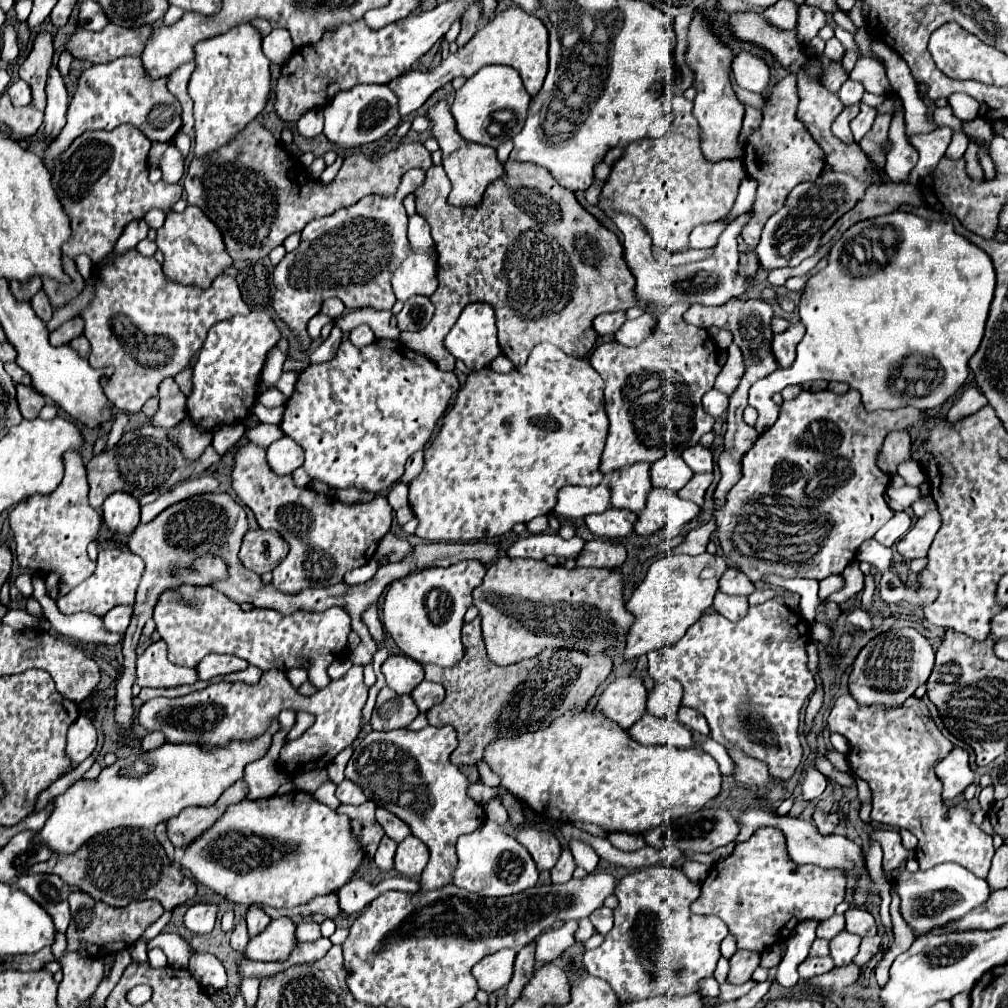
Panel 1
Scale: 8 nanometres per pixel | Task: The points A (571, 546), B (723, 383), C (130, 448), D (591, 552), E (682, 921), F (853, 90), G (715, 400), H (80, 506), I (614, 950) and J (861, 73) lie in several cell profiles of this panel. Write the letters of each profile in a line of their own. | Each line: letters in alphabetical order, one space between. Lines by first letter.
A
B
C
D
E I
F
G
H
J

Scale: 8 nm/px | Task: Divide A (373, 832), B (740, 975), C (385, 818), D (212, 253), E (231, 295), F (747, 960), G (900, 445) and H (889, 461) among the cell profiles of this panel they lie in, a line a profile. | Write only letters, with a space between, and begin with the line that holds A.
A
B F
C
D
E
G H

